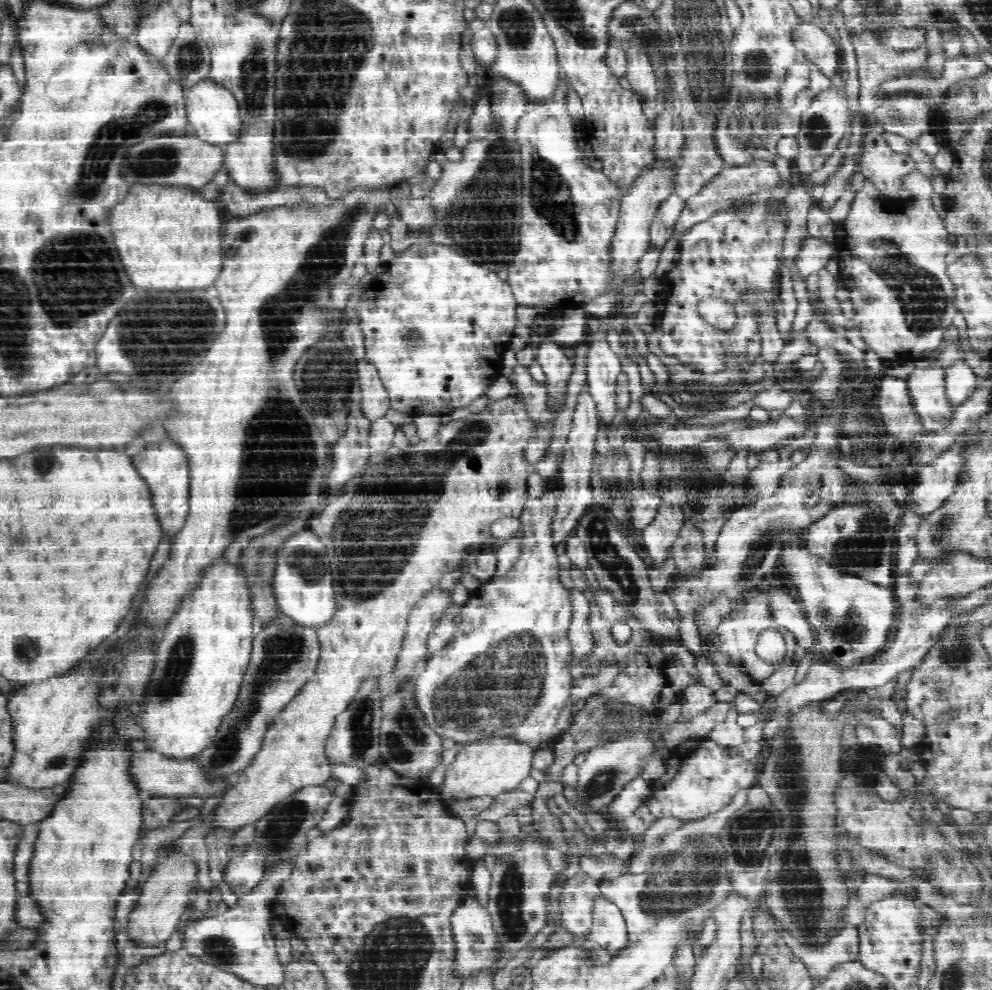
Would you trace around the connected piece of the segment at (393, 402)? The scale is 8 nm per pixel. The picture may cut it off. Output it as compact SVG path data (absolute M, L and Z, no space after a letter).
M421 241L402 254L394 254L384 272L375 274L376 278L371 281L376 286L372 284L364 290L354 312L364 332L366 360L378 370L392 410L414 418L451 414L458 408L466 409L490 388L490 384L499 380L498 376L502 376L502 356L508 350L518 324L518 302L512 296L510 284L488 268L492 266L470 260L450 246Z

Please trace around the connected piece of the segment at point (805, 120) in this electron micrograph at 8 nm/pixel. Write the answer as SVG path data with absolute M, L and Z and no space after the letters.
M834 90L834 92L824 92L822 96L818 96L818 100L814 100L814 104L810 104L808 112L802 116L802 130L798 134L798 156L794 158L794 165L802 174L812 175L824 168L830 156L836 152L839 144L846 134L848 128L848 100L842 92Z

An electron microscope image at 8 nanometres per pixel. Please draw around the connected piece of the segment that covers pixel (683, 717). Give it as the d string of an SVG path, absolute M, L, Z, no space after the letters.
M698 678L690 679L688 684L684 686L681 694L682 714L678 718L678 724L690 722L692 718L702 714L704 710L708 710L716 702L713 690L708 688L708 686L704 686Z

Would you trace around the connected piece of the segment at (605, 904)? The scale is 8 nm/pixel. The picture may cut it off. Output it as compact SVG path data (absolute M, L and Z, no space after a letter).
M598 896L593 910L594 926L589 942L595 948L604 948L608 956L618 956L630 942L626 919L613 900Z

